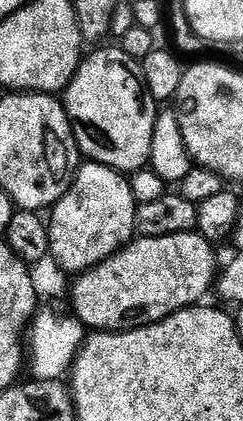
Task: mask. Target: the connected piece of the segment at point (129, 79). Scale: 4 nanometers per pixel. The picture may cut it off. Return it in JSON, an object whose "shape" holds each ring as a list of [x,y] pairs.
{"shape":[[[120,46],[100,48],[93,56],[85,55],[76,77],[63,93],[62,103],[72,123],[76,144],[89,161],[104,164],[121,174],[142,172],[149,167],[158,102],[144,85],[139,59],[130,57]]]}

